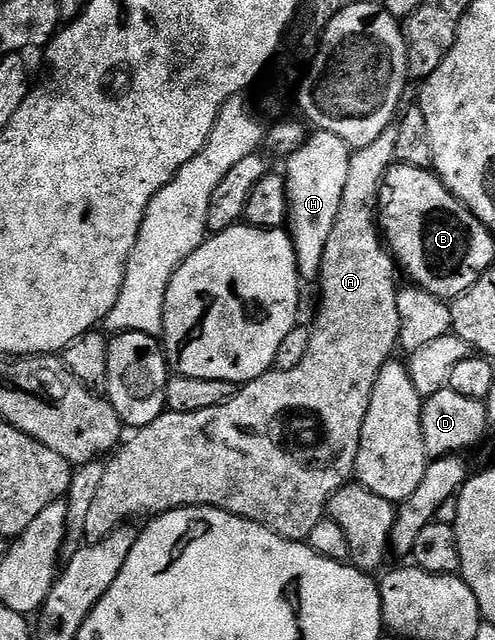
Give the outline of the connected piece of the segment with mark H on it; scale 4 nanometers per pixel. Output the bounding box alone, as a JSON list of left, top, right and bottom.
[287,131,350,278]

